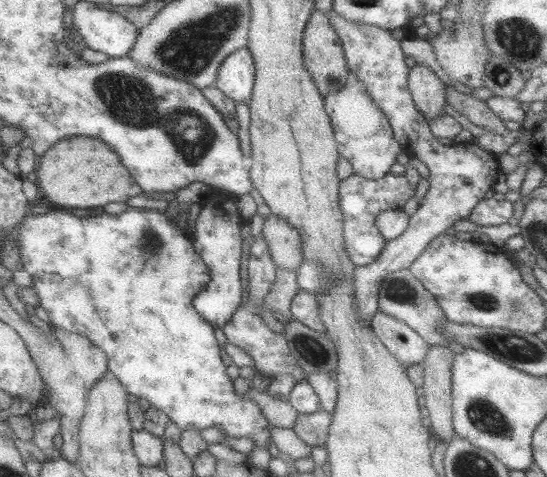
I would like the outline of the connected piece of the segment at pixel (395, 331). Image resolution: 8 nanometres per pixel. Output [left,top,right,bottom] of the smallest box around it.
[371,310,431,369]

